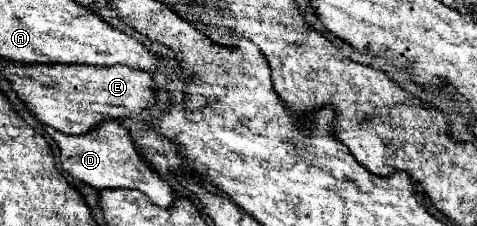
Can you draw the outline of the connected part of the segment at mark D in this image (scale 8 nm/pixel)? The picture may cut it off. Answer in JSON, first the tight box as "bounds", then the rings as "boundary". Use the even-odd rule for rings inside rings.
{"bounds":[46,122,176,206],"boundary":[[[100,122],[94,130],[86,134],[68,136],[62,134],[50,126],[46,126],[46,132],[52,136],[52,140],[60,148],[60,162],[62,168],[76,180],[102,190],[102,188],[134,188],[144,192],[156,206],[172,206],[172,200],[176,200],[174,190],[168,182],[164,182],[138,154],[138,150],[132,144],[132,138],[128,136],[128,130],[124,130],[118,122]]]}

